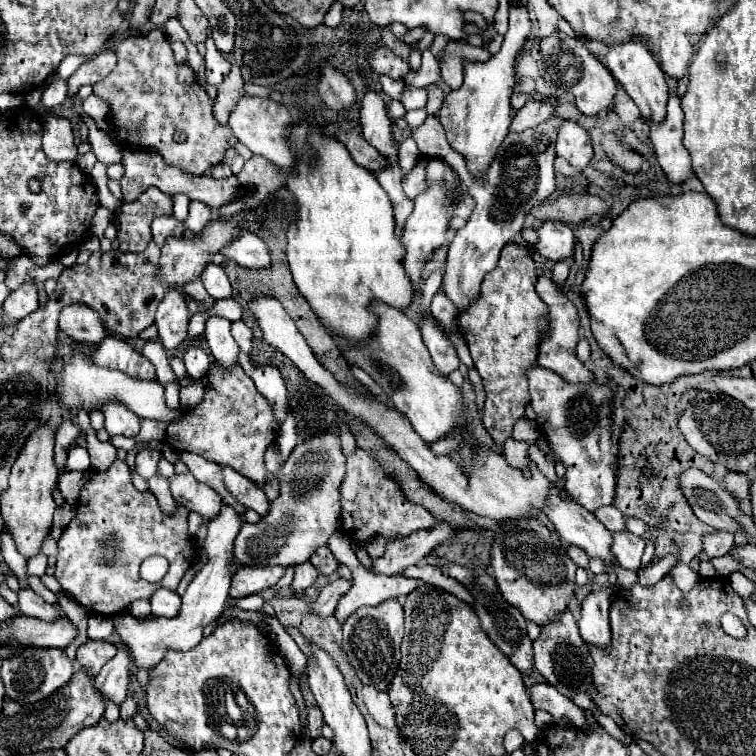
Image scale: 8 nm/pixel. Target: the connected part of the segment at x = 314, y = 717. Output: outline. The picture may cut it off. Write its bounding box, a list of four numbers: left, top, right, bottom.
[307,707,325,739]

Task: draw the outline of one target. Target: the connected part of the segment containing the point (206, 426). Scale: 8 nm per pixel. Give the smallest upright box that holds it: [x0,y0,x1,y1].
[165,363,279,487]

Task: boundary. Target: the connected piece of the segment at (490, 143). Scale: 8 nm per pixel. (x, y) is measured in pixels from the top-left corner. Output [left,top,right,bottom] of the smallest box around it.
[439,3,531,175]

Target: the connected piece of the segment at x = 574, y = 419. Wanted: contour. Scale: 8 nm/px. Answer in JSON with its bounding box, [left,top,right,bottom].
[529,365,615,511]

